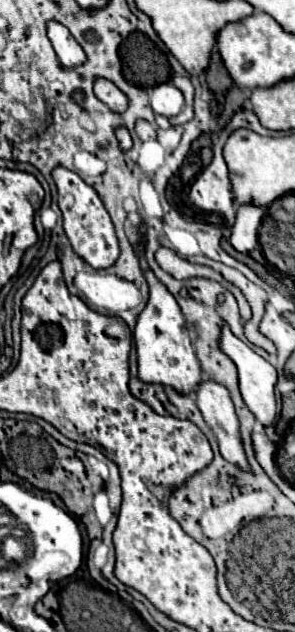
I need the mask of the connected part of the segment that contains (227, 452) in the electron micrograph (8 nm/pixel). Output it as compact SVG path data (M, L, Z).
M210 377L202 379L196 391L196 405L206 425L214 431L222 457L240 469L248 469L248 461L238 437L238 417L226 387Z

